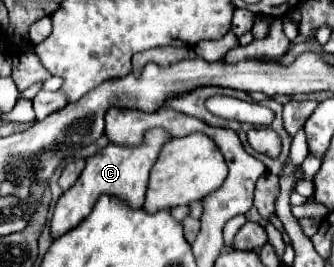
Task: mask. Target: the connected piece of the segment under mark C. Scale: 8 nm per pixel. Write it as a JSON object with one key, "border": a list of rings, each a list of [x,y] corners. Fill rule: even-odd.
{"border":[[[152,129],[146,133],[146,143],[140,147],[118,147],[118,145],[106,145],[102,151],[86,159],[86,167],[78,181],[62,193],[54,207],[54,215],[50,221],[50,235],[52,239],[62,237],[70,229],[78,227],[90,213],[92,207],[96,205],[100,195],[110,195],[120,201],[124,201],[132,209],[140,209],[144,203],[144,193],[148,187],[148,173],[150,167],[154,165],[160,147],[168,141],[170,137],[162,129]]]}

